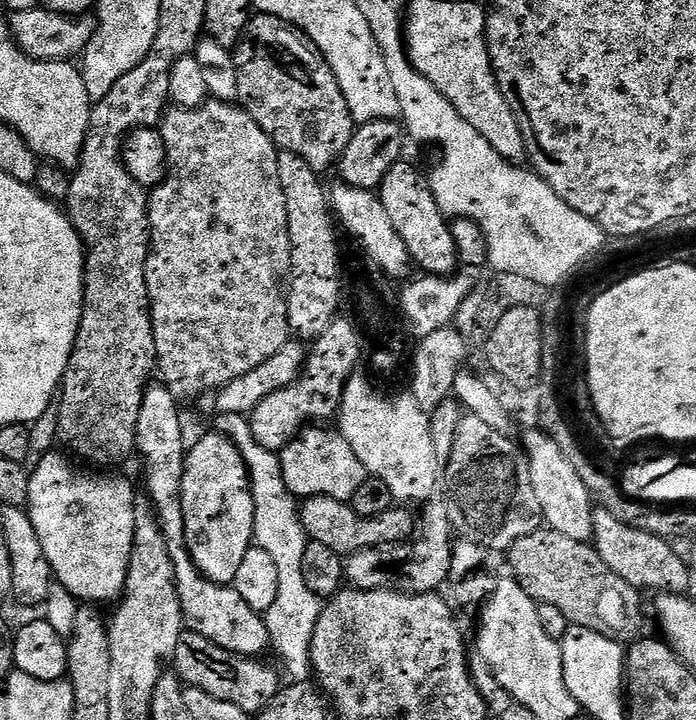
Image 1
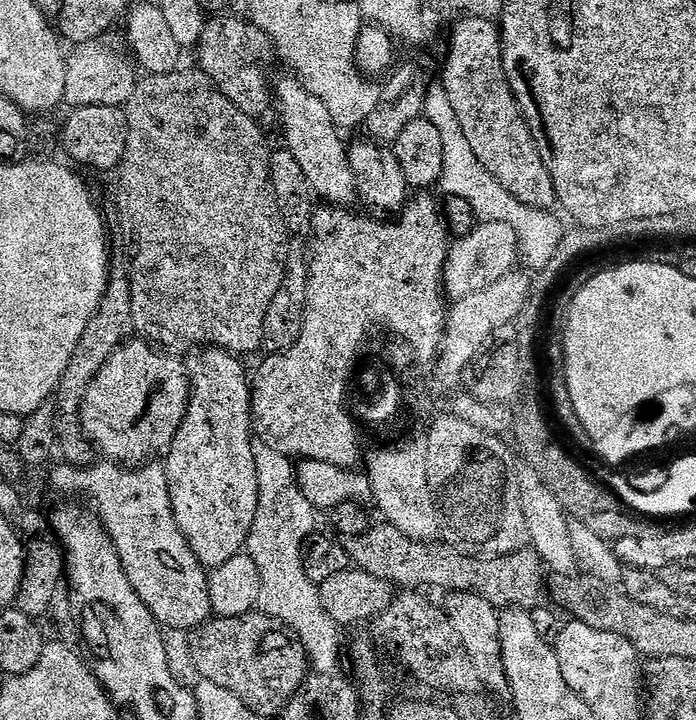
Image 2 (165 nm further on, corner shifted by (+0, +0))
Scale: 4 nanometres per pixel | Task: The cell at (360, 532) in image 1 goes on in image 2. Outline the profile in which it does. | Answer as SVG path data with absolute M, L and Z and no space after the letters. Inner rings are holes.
M387 522L377 523L361 536L343 541L353 565L367 572L373 581L399 586L404 590L441 588L444 594L473 592L489 600L497 610L531 610L544 600L544 559L531 546L519 548L514 554L485 558L462 554L447 542L416 541Z

